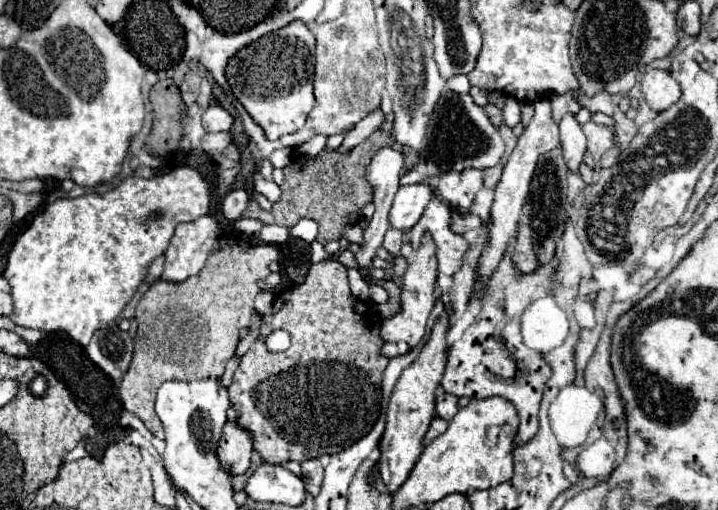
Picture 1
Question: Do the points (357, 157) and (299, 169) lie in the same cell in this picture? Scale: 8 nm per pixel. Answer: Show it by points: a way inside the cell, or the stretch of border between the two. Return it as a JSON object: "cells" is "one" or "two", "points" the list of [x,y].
{"cells":"one","points":[[329,161]]}

